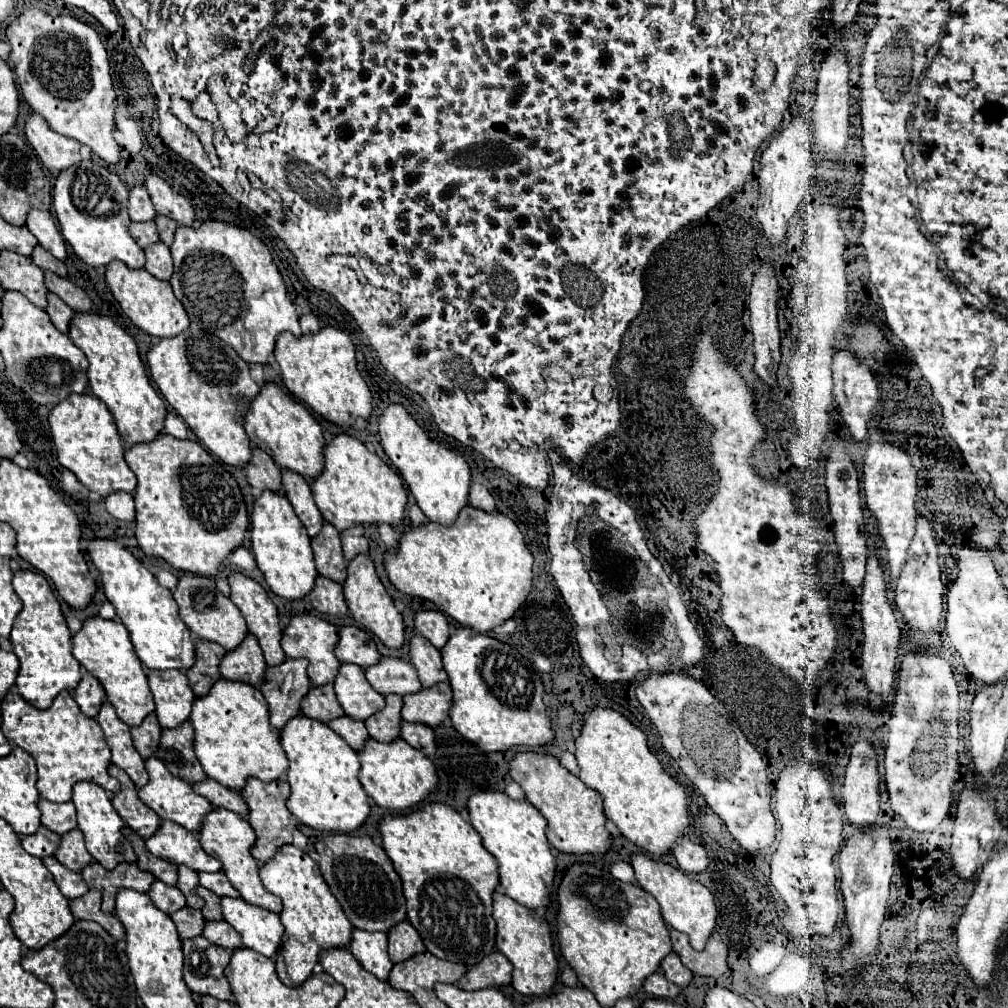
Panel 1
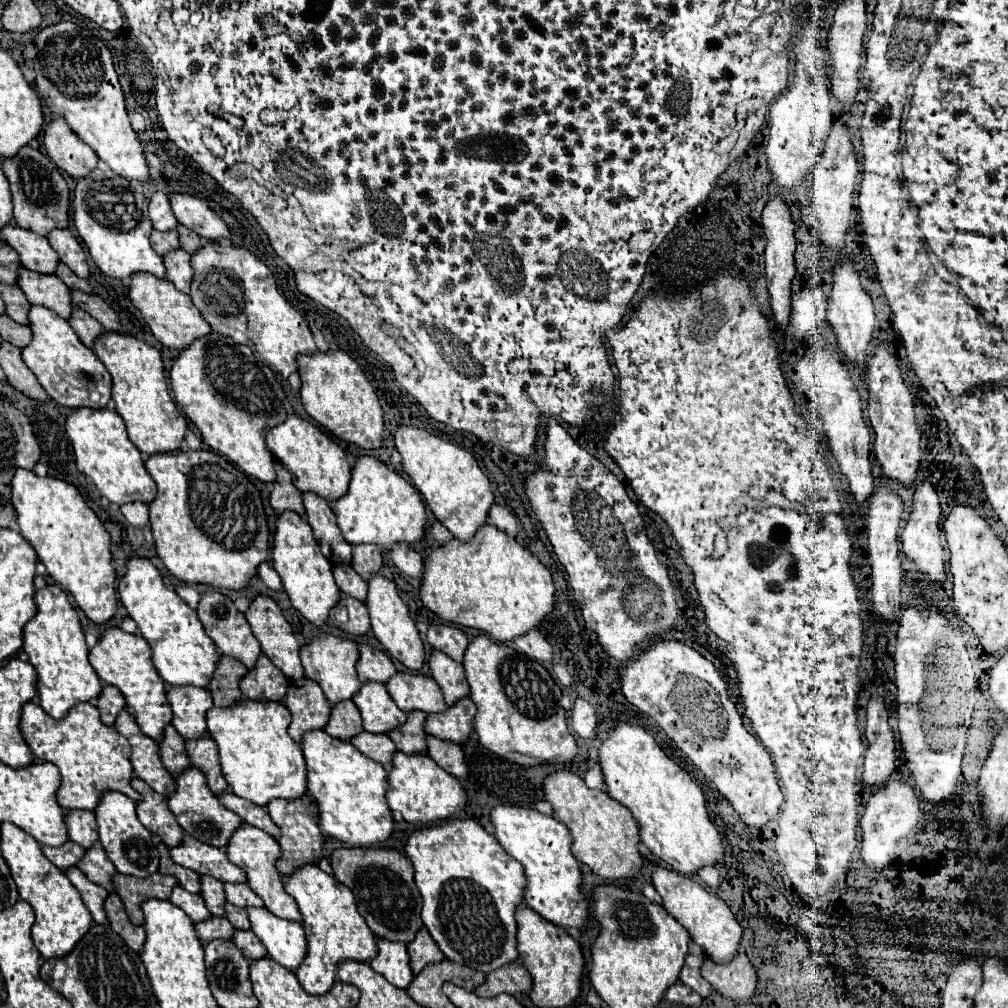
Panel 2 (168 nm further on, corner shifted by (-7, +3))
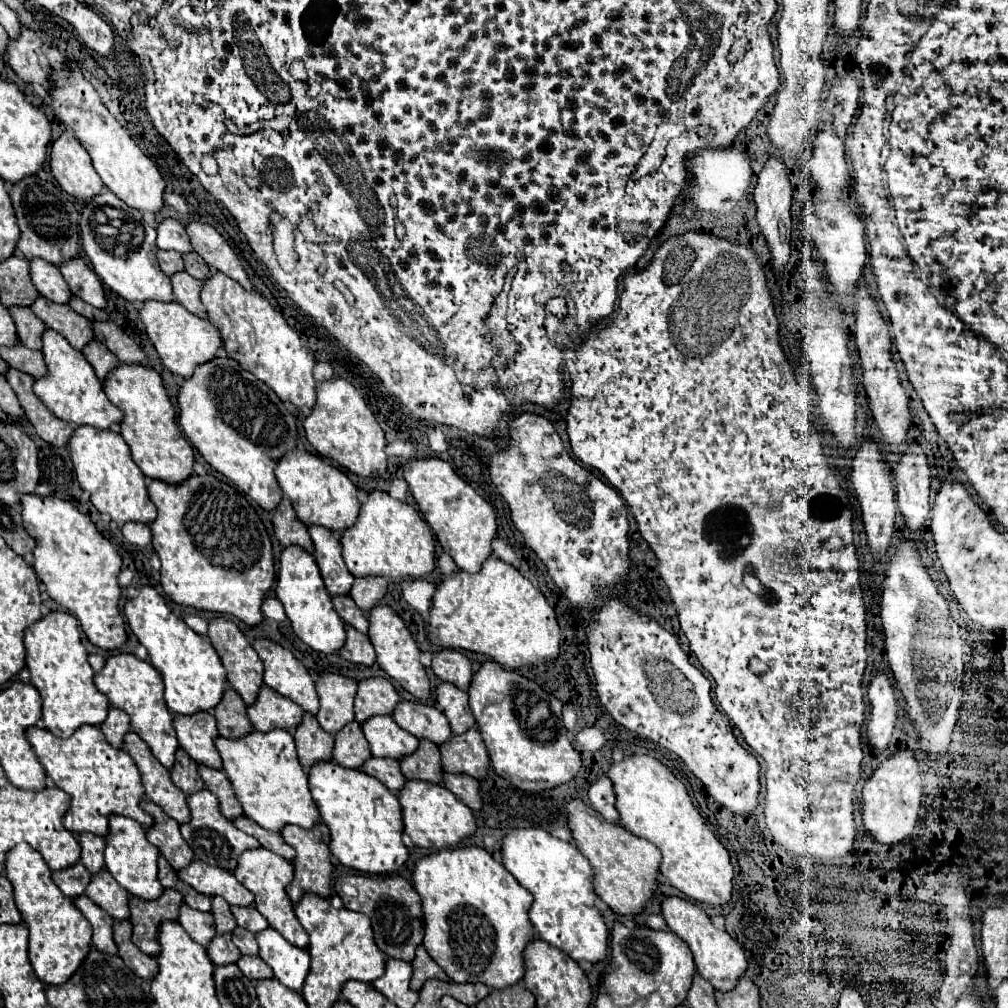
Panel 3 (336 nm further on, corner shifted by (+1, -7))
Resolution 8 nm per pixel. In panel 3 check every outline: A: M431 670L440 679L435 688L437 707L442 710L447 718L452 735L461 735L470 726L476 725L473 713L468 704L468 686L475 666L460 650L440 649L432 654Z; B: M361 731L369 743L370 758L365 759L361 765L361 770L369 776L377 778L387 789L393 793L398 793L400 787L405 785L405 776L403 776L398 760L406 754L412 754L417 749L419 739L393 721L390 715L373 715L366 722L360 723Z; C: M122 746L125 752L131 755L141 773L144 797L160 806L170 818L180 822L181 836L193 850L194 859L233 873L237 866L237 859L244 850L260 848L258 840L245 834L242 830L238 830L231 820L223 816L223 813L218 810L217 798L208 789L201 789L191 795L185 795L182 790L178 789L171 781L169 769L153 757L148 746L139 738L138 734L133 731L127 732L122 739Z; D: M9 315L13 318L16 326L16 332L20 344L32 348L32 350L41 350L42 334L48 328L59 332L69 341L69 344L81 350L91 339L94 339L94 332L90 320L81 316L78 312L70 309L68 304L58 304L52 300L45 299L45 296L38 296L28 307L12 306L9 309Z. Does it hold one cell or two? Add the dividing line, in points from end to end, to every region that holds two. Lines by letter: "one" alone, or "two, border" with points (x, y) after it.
A: two, border (440, 681), (451, 681), (465, 691)
B: two, border (372, 756), (393, 757), (397, 761)
C: two, border (186, 795), (185, 804), (189, 810), (189, 817), (186, 821), (180, 823)
D: two, border (28, 306), (38, 317), (48, 326)

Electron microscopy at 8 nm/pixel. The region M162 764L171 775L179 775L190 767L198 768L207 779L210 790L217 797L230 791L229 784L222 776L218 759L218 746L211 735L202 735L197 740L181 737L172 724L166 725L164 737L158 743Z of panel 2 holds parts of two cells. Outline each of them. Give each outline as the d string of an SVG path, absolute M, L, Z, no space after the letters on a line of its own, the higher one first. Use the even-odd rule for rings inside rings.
M172 724L166 725L164 737L158 743L162 764L171 775L179 775L194 764L188 760L186 739L183 739Z
M202 735L197 740L186 740L188 760L198 768L207 779L210 790L217 797L230 791L229 784L222 776L221 762L218 759L218 746L211 735Z

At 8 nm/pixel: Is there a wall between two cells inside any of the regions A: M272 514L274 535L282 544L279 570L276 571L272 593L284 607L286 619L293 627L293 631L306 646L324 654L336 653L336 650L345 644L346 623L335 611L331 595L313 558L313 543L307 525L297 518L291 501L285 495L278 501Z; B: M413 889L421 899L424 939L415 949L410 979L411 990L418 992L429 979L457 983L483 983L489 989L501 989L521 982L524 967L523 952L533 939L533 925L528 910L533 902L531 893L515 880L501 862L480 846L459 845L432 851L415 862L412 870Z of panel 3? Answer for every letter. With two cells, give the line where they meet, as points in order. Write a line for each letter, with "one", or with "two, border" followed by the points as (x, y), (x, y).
A: two, border (282, 547), (295, 543), (311, 553)
B: two, border (421, 945), (435, 962), (450, 980)

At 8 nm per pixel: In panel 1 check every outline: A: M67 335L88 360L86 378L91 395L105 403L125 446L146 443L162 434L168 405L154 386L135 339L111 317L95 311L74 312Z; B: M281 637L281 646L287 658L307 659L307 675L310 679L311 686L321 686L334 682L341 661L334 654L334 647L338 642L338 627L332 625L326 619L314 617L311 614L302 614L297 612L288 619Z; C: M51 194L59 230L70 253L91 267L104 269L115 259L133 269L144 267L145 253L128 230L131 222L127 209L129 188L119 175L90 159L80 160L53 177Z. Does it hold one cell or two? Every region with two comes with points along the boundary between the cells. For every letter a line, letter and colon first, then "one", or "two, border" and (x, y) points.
A: one
B: one
C: one

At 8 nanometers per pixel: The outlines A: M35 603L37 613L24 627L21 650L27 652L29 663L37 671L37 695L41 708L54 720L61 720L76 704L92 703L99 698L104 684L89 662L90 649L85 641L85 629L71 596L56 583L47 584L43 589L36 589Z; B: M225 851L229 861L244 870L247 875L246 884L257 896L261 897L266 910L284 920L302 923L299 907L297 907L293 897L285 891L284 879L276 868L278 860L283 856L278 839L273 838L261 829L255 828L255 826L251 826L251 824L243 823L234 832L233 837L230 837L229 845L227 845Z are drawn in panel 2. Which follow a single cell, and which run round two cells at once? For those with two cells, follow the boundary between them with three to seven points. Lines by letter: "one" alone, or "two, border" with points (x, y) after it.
A: one
B: one

